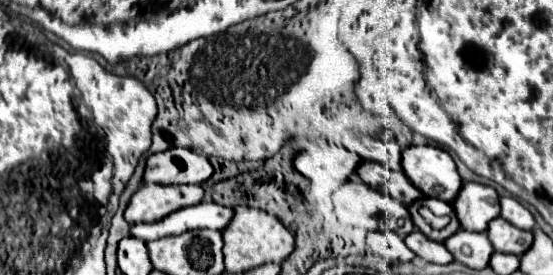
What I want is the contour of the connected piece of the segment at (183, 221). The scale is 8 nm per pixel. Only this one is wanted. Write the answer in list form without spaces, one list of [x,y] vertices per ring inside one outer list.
[[[201,201],[193,207],[185,207],[181,211],[173,211],[165,219],[157,223],[139,223],[131,227],[131,235],[143,239],[145,243],[169,235],[181,235],[191,229],[217,229],[223,231],[233,217],[231,207],[217,205],[213,201]]]

